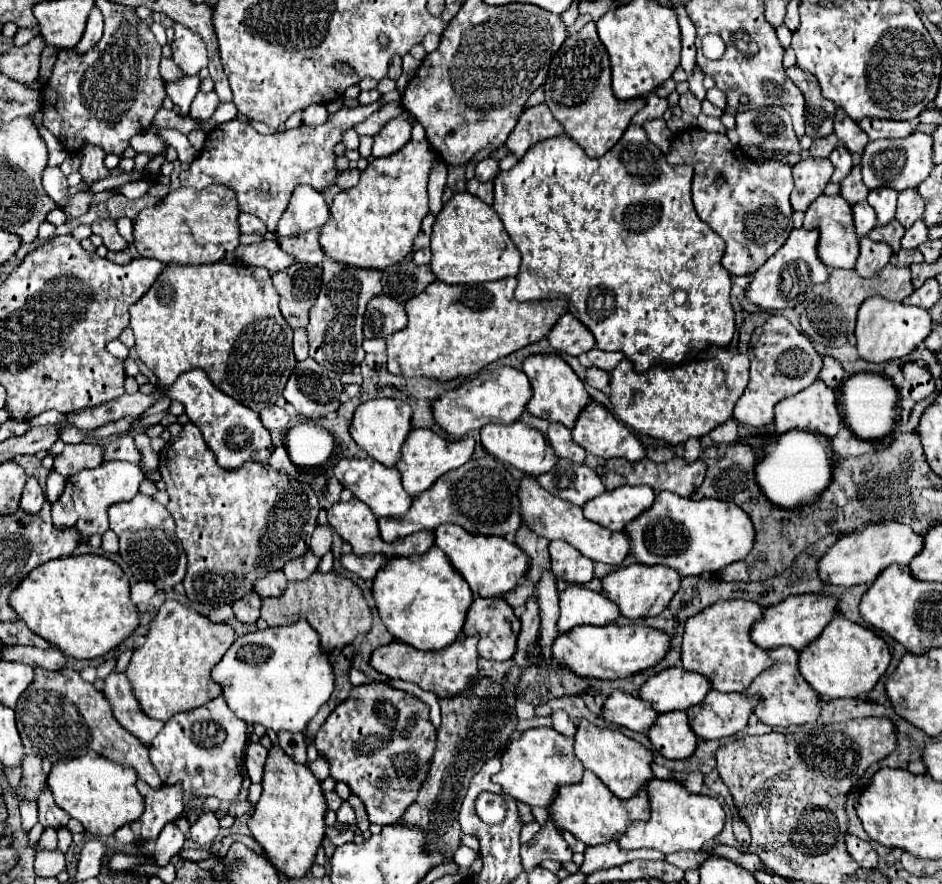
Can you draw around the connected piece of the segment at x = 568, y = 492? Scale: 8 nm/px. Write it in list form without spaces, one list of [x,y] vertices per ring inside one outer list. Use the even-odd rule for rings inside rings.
[[[558,459],[556,467],[538,477],[538,483],[552,495],[566,499],[578,507],[586,505],[590,499],[606,491],[602,479],[594,469],[584,463],[570,463],[568,459]]]

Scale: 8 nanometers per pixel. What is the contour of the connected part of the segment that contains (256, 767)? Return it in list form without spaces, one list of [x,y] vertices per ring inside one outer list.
[[[248,743],[244,765],[246,765],[246,771],[248,771],[250,779],[252,779],[252,783],[260,783],[262,781],[266,757],[268,757],[268,751],[260,743]]]

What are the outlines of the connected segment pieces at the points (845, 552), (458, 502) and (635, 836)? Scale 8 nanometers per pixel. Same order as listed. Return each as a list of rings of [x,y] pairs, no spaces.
[[[876,523],[858,527],[856,531],[842,535],[832,549],[820,559],[818,573],[824,583],[828,585],[840,585],[840,587],[852,587],[852,585],[870,585],[876,581],[876,577],[892,563],[908,565],[918,551],[924,549],[922,535],[912,531],[912,527],[902,523]]]
[[[486,455],[484,459],[470,459],[466,465],[448,471],[422,495],[412,501],[412,507],[402,517],[382,517],[380,537],[384,541],[396,541],[424,529],[436,529],[442,523],[454,523],[476,535],[500,535],[512,537],[522,523],[518,501],[520,477],[514,475],[506,463]]]
[[[650,779],[648,781],[650,793],[650,809],[652,817],[648,821],[630,823],[624,835],[620,837],[620,845],[624,849],[658,849],[662,853],[676,853],[676,851],[698,851],[714,839],[726,823],[726,813],[718,799],[708,795],[690,793],[680,781],[676,779]]]

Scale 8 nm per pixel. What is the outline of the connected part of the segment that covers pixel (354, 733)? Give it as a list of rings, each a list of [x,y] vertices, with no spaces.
[[[374,681],[354,687],[350,699],[342,701],[316,733],[316,749],[330,761],[330,775],[336,781],[350,785],[352,793],[366,805],[370,823],[390,825],[396,823],[404,811],[414,803],[418,789],[424,783],[424,775],[430,769],[430,759],[436,747],[436,727],[430,721],[430,709],[424,701],[406,691],[392,689],[386,683]]]

